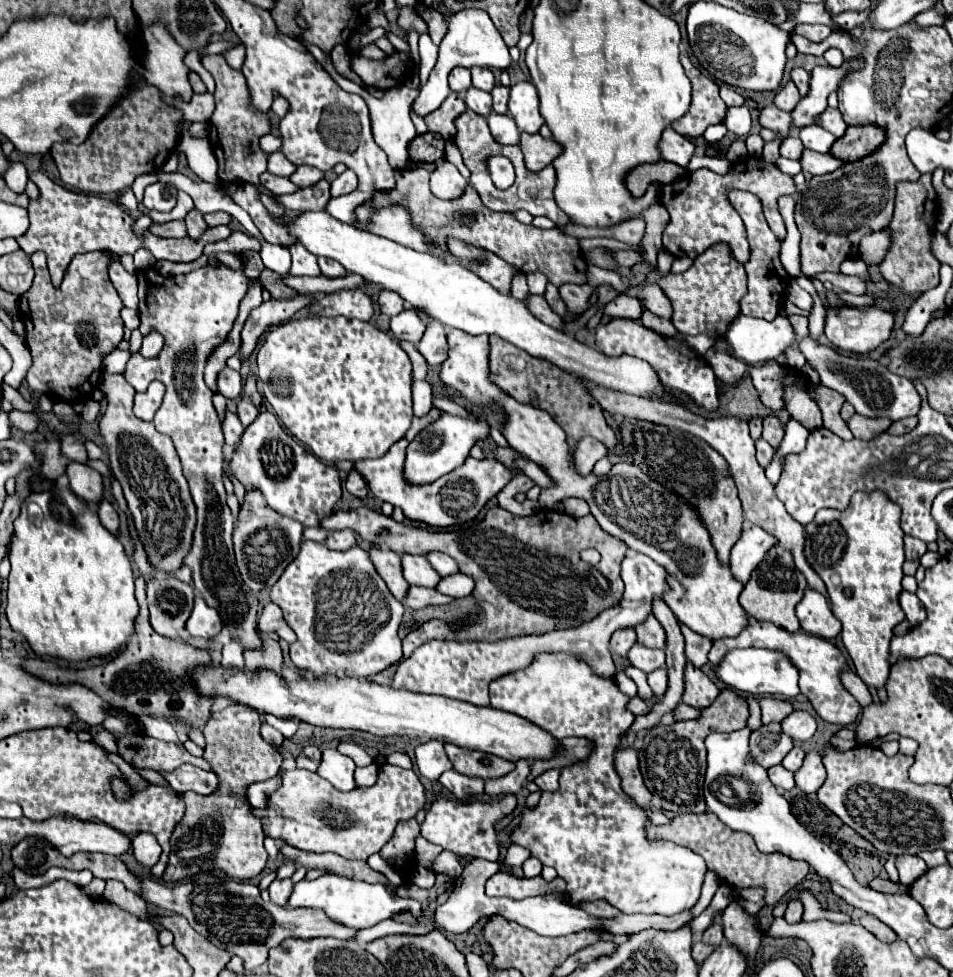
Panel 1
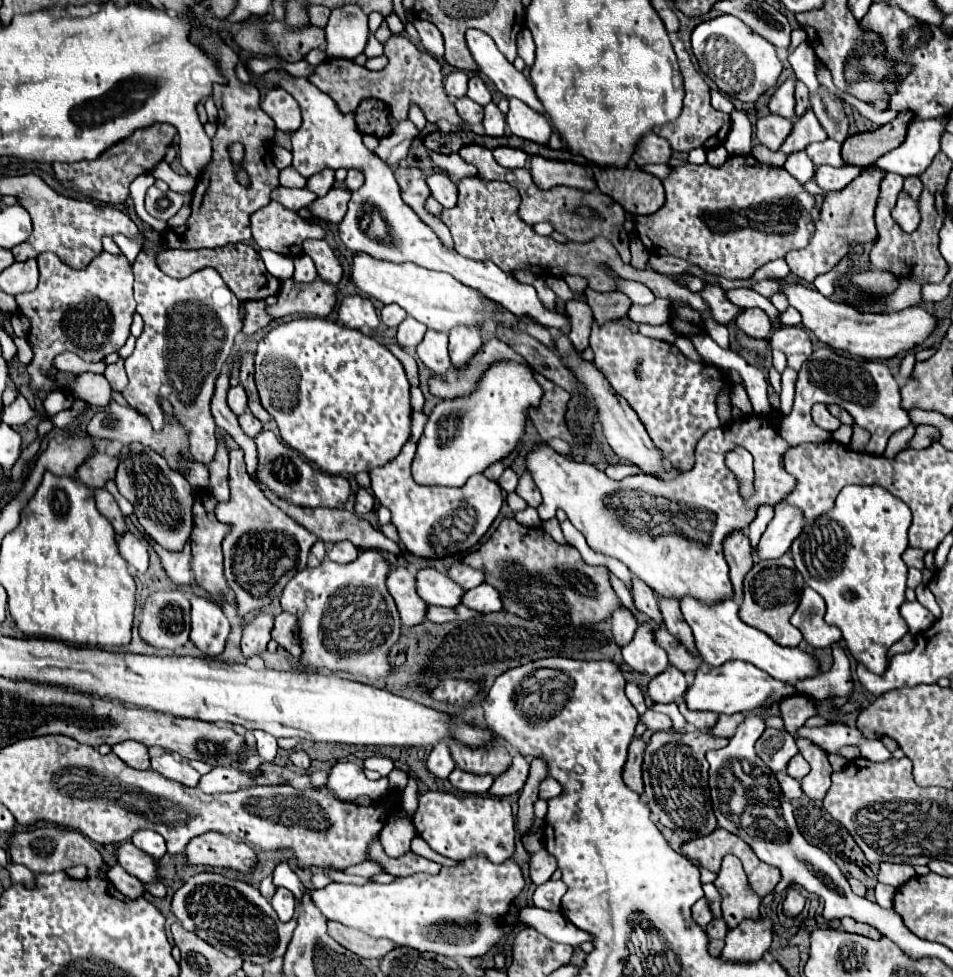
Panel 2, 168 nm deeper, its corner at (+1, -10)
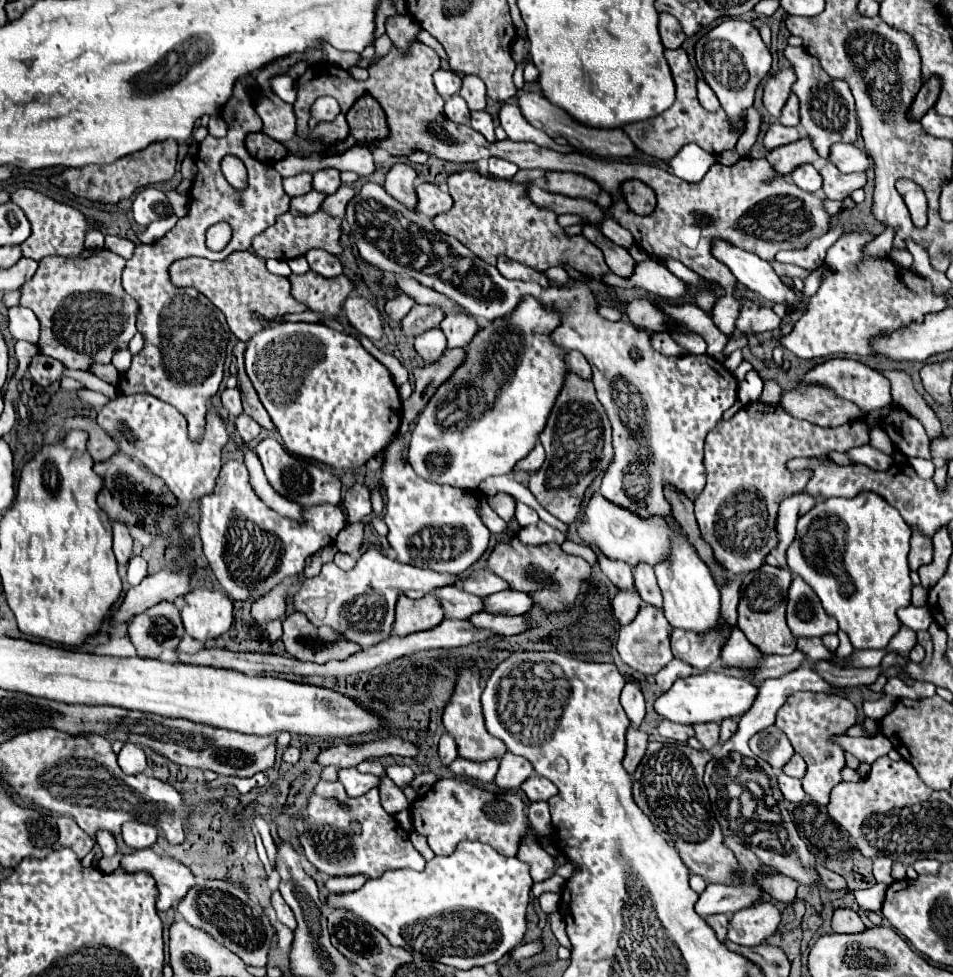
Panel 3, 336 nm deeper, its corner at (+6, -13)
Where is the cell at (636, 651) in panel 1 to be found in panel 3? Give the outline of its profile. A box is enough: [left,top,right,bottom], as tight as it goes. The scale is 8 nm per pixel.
[617,604,673,674]

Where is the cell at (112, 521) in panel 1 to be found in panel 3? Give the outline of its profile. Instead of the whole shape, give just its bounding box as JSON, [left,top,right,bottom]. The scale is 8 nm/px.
[127,556,147,586]

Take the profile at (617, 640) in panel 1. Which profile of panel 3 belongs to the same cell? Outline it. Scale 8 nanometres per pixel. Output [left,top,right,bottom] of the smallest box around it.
[613,590,641,626]

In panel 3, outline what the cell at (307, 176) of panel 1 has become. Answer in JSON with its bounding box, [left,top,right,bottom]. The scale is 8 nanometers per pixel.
[313,168,341,194]

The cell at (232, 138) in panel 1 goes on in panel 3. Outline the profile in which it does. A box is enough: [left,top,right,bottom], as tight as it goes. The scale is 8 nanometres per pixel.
[119,82,327,440]

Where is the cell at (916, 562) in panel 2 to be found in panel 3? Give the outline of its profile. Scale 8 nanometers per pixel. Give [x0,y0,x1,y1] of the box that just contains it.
[909,530,933,570]

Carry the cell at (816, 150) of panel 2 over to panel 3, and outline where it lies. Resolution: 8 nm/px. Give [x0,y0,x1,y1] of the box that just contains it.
[829,144,873,172]

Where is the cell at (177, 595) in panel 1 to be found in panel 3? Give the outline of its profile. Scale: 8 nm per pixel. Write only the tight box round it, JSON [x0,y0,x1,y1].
[129,602,183,658]

